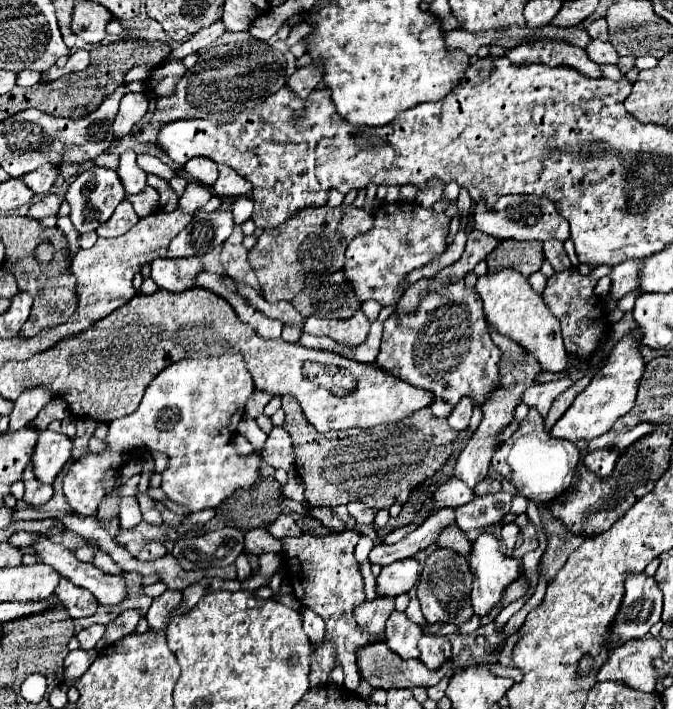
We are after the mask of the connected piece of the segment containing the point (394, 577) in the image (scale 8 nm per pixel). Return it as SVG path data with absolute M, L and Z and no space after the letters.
M401 559L385 565L377 577L375 591L379 597L397 597L407 593L419 579L419 563L415 559Z

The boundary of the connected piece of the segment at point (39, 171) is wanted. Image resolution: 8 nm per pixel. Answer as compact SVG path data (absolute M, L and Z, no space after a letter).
M41 165L35 171L23 175L23 183L37 195L45 195L49 193L49 189L53 187L53 179L57 175L57 169L53 165Z

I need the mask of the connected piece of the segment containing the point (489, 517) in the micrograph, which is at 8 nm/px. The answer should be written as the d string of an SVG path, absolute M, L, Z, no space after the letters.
M495 493L495 495L483 495L483 497L475 497L473 501L469 501L467 505L457 507L455 515L457 515L457 525L463 531L471 531L471 529L481 529L481 527L489 527L489 525L497 525L503 521L503 517L509 513L511 509L511 493Z

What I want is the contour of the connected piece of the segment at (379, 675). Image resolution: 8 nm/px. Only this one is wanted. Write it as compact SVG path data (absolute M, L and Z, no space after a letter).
M373 641L373 643L367 643L367 645L363 645L363 647L357 649L357 667L359 667L361 679L367 681L375 689L387 689L387 691L389 689L413 689L413 687L431 687L431 685L437 685L445 677L445 673L449 669L459 671L467 663L469 663L469 651L467 649L463 649L459 653L457 661L451 659L445 665L441 665L441 669L437 669L437 671L425 669L425 665L419 659L409 659L409 661L401 659L397 653L389 651L389 647L383 641L377 641L377 643Z

